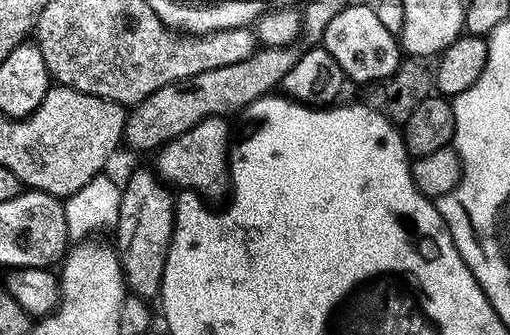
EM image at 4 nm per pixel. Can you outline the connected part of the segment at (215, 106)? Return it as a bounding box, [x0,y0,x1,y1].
[122,45,301,150]

